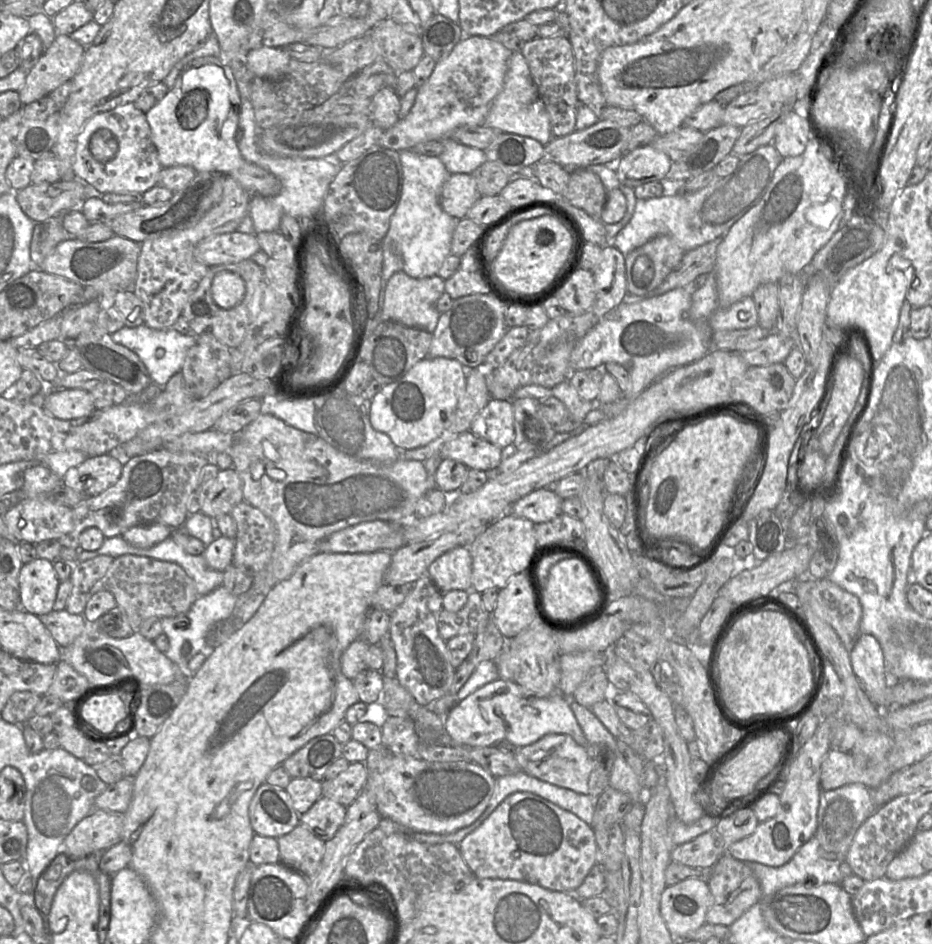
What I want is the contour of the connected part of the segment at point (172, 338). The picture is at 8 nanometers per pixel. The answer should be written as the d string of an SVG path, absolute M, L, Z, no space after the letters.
M142 324L133 328L124 326L112 334L112 339L138 355L144 363L152 383L161 386L161 394L164 391L163 386L166 385L169 379L181 371L185 356L188 350L195 345L197 336L194 334L183 335L172 327L158 330Z

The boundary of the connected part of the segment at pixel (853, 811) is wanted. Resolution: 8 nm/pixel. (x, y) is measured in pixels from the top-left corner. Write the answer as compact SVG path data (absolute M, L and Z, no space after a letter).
M850 783L833 790L821 790L816 833L798 849L789 862L780 867L745 862L760 884L762 898L795 884L806 887L819 887L825 883L840 884L839 866L846 860L856 831L876 809L872 800L872 790L863 784Z

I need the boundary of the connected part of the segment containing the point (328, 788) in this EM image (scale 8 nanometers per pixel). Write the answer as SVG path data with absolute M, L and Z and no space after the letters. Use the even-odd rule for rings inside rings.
M363 762L350 763L348 768L334 779L323 780L323 796L348 807L360 794L367 780L367 768Z

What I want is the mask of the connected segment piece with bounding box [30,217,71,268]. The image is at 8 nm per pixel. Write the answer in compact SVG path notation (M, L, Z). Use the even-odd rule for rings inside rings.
M51 217L44 222L35 223L30 243L33 267L40 267L55 247L69 238L71 236L62 226L61 217Z

